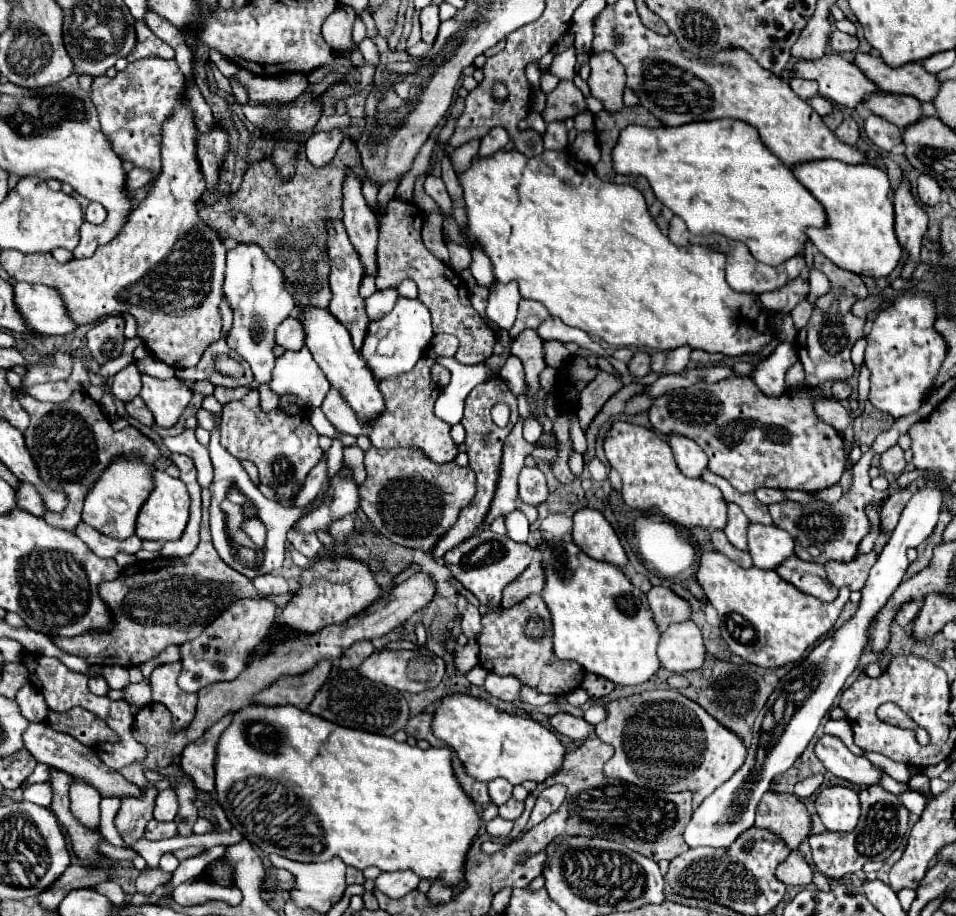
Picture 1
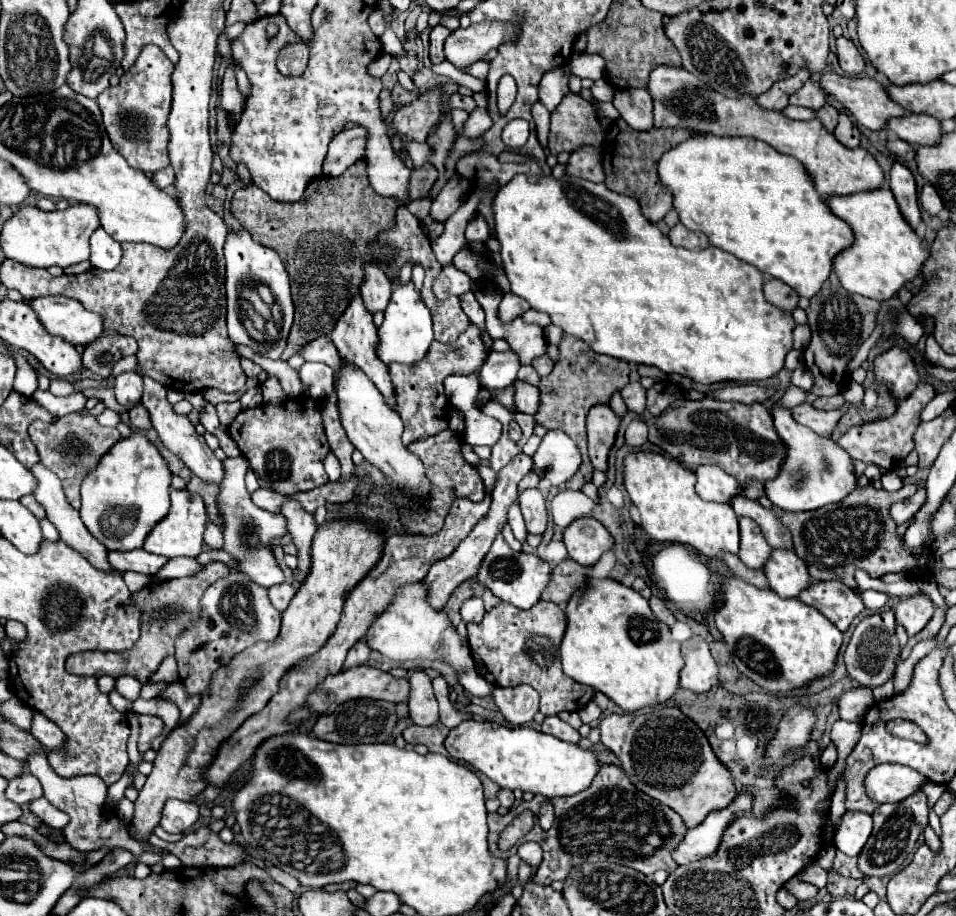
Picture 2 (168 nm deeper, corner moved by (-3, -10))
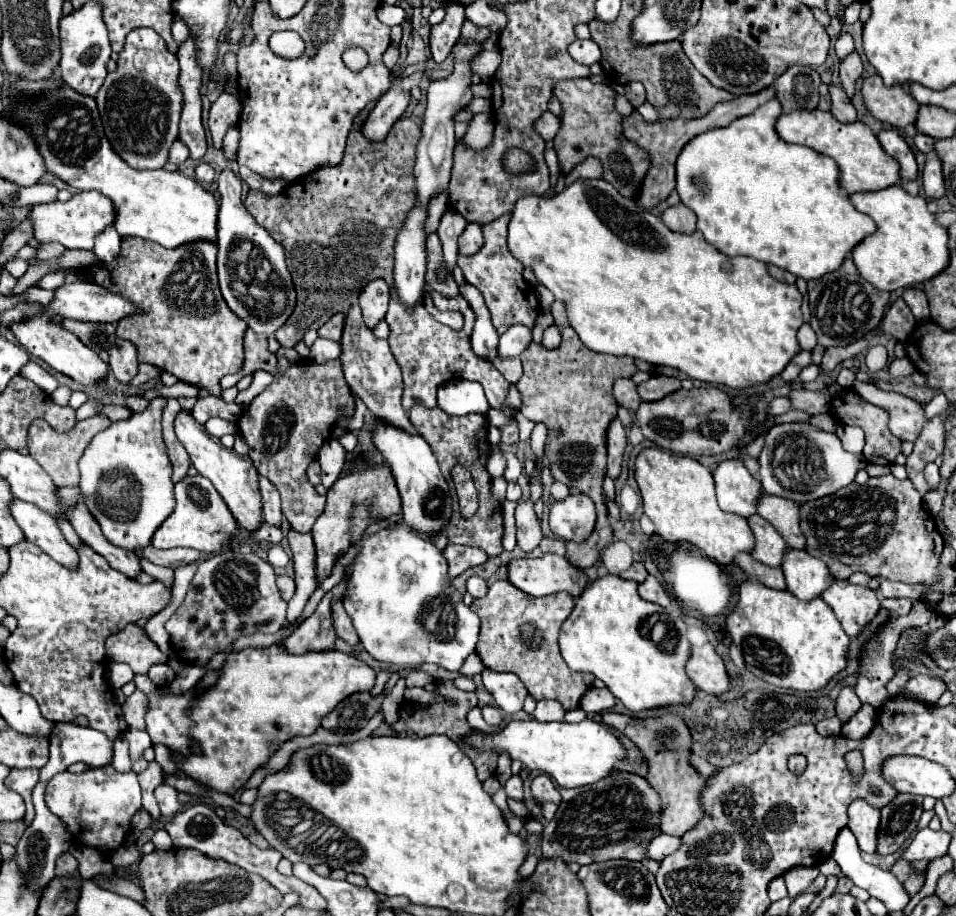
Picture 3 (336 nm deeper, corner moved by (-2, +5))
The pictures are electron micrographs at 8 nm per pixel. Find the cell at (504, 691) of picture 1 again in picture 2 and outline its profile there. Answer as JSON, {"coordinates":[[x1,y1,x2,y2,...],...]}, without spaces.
{"coordinates":[[412,584,404,586,398,596,388,604,388,608,372,622,372,628,366,632,366,642,372,650,378,650,380,654,404,662,404,660,414,660,414,658,430,658,430,660,446,660,458,674,460,674,460,684,464,686,466,692,472,696,484,698,492,696,494,686,488,684,478,672,474,670,472,654,470,648,460,642,460,636,452,628,450,620,446,614,432,610,428,602,424,600,424,588,422,584]]}

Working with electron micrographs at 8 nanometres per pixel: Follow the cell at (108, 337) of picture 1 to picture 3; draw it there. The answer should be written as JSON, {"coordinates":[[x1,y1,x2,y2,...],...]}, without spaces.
{"coordinates":[[65,319,63,327,75,333,75,337,81,339,81,343,85,343,95,353,107,351,109,345,113,345,113,341,117,339,113,323,83,323,83,321]]}

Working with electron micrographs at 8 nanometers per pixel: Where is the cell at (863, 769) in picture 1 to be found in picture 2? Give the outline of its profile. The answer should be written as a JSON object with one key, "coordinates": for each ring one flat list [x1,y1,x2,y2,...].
{"coordinates":[[878,764,866,774,864,788,874,802,882,804,904,800,906,796,914,794,924,782,926,778,912,768,898,764]]}

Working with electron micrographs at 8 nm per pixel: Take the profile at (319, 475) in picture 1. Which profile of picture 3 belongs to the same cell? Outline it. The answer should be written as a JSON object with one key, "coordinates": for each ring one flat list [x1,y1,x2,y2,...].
{"coordinates":[[289,531,287,535,289,539,289,547,293,551,293,563,295,563,295,583,297,583,297,591,293,595,293,599,289,601,289,609,287,609,287,623,293,623,305,603,309,601,311,593,317,587,315,581,315,549,313,549,313,539,307,533,295,533]]}

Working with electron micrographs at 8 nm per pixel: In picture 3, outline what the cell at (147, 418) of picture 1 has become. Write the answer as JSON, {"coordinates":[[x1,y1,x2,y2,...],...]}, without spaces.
{"coordinates":[[131,395,131,397,127,397,125,407,129,407,133,413,141,413,147,407,147,399,141,397,141,395]]}

